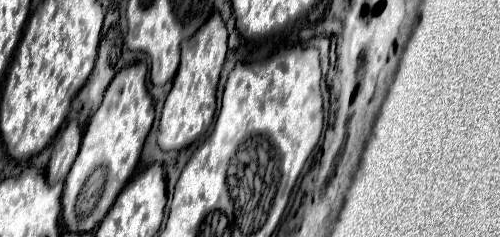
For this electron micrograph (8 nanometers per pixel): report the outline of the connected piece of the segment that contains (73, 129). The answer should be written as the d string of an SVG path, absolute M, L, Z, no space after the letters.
M70 121L64 127L64 131L58 135L58 139L54 141L52 157L50 157L48 173L46 173L48 183L54 185L54 183L66 179L66 175L80 151L80 141L82 141L82 131L76 121Z

